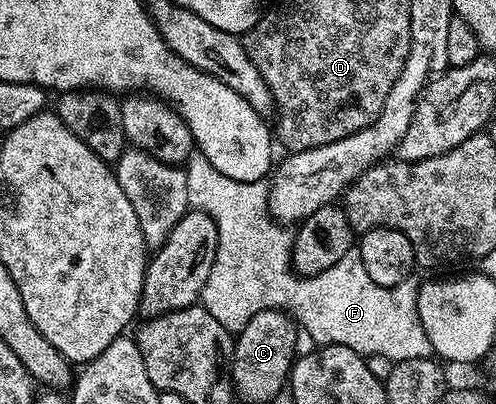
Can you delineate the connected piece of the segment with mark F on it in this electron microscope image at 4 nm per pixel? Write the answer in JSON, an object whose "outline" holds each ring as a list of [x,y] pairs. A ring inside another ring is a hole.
{"outline":[[[199,151],[193,152],[188,158],[184,174],[189,206],[197,213],[210,215],[218,227],[214,267],[210,267],[210,279],[206,279],[202,287],[199,304],[203,305],[206,311],[210,311],[210,315],[214,315],[214,319],[218,319],[218,323],[222,323],[222,327],[226,327],[229,333],[240,333],[242,327],[246,327],[246,323],[250,323],[250,319],[258,315],[258,311],[283,309],[303,332],[304,329],[308,332],[309,339],[316,341],[312,343],[317,346],[350,347],[365,359],[385,357],[388,363],[433,356],[430,339],[418,319],[418,285],[415,280],[403,281],[389,289],[378,287],[378,283],[374,283],[374,279],[366,275],[366,267],[362,267],[362,259],[356,251],[338,259],[334,267],[322,271],[316,277],[302,277],[292,268],[293,230],[275,220],[268,211],[267,180],[230,179],[230,175],[222,175],[222,171],[218,171],[218,167],[214,167],[214,163],[210,163],[210,159],[206,159],[206,155]]]}

